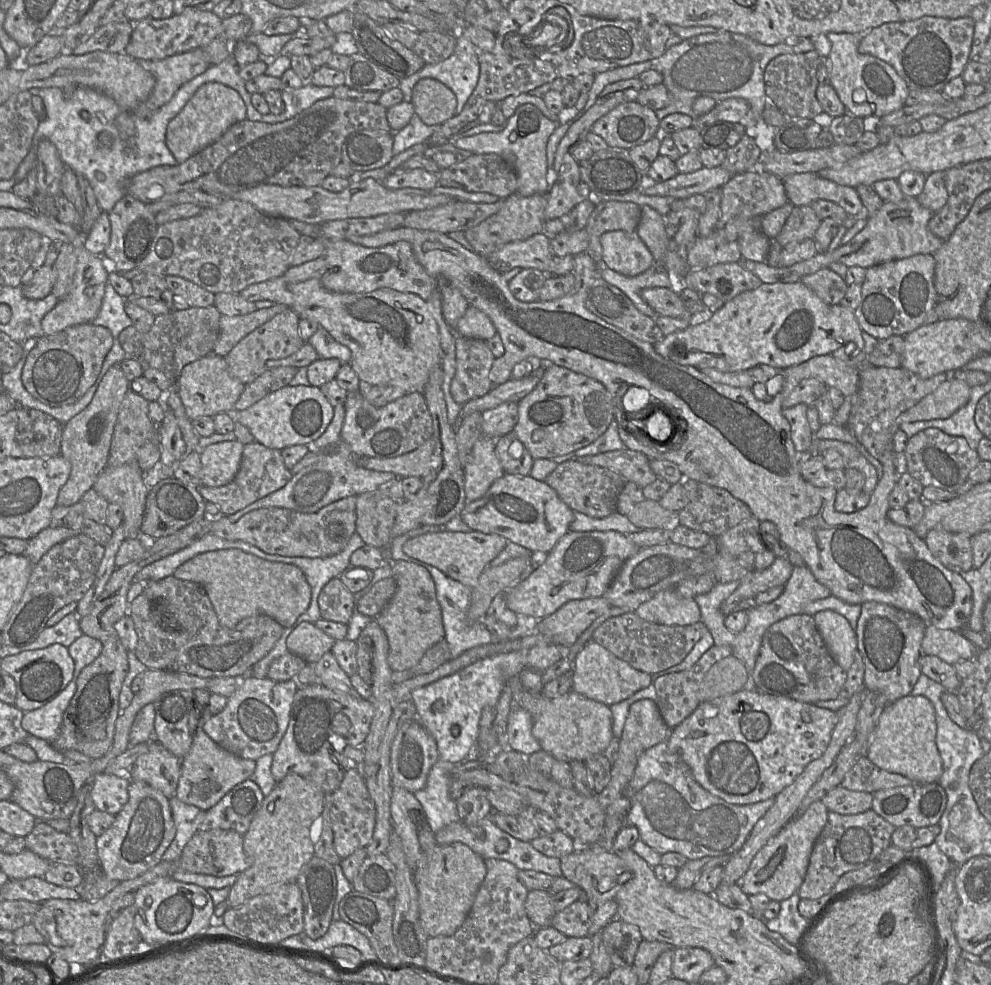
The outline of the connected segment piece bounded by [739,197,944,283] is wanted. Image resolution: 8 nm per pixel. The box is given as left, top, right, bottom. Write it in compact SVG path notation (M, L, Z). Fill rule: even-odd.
M905 197L899 202L884 202L881 209L868 219L866 226L845 245L834 251L817 253L808 260L788 267L772 267L766 262L741 259L739 263L754 273L763 283L793 283L803 276L811 275L832 263L842 263L847 267L859 266L865 269L884 262L909 258L916 254L934 254L944 242L928 229L928 221L935 213L920 205L916 197Z

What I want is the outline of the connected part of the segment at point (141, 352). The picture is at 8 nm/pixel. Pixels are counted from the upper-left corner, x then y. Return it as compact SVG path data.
M214 305L171 310L167 314L156 316L147 332L140 332L133 325L125 328L119 334L119 342L126 353L126 358L137 361L143 370L158 369L176 383L187 364L213 352L219 335L220 317L221 314Z

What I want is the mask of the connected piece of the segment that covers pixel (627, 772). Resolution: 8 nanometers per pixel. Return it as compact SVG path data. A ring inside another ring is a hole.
M642 699L630 706L622 736L618 740L618 749L611 767L610 780L605 789L598 794L599 800L607 814L628 814L630 801L625 796L625 789L633 776L638 757L644 750L665 741L669 731L670 728L665 724L653 700Z

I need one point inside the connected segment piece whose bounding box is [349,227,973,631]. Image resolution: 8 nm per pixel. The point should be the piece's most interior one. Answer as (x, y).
(730, 439)

